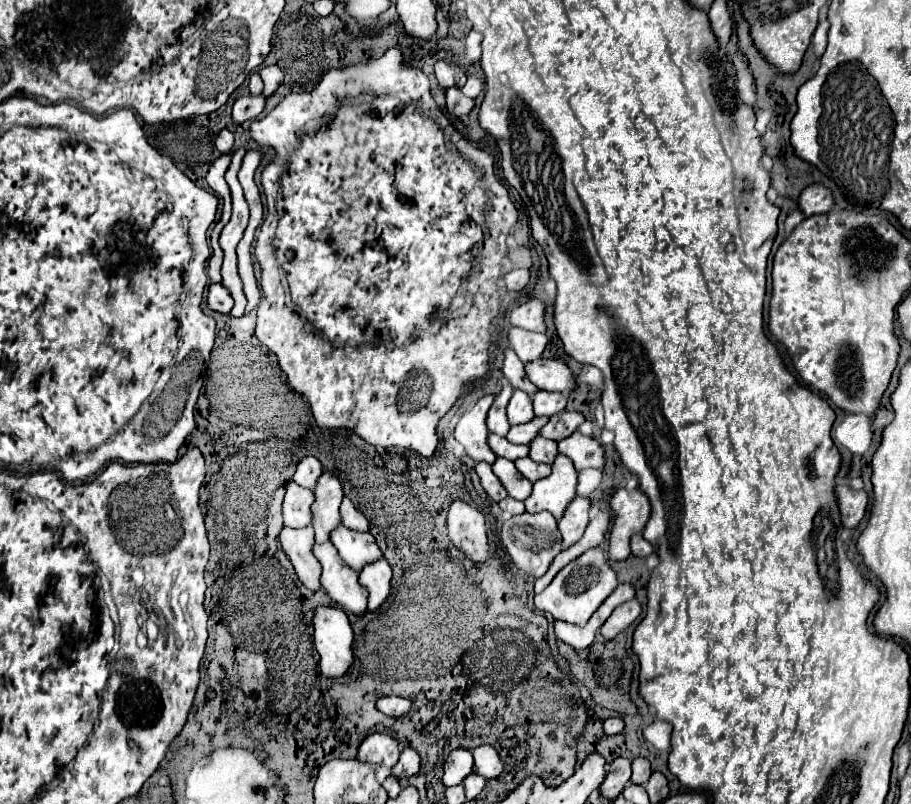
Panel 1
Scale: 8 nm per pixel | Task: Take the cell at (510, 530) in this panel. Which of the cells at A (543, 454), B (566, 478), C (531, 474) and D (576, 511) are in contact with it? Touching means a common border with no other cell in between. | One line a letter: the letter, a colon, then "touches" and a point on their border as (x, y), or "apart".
A: apart
B: touches (543, 510)
C: apart
D: touches (560, 534)

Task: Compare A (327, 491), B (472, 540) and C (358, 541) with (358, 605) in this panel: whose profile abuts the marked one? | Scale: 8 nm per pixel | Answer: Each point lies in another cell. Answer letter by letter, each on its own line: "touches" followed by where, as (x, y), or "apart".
A: touches (322, 543)
B: apart
C: touches (342, 559)

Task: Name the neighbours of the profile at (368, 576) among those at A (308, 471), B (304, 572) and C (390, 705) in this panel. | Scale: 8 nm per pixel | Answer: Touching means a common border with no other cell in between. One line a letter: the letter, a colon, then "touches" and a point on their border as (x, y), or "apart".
A: apart
B: apart
C: apart

